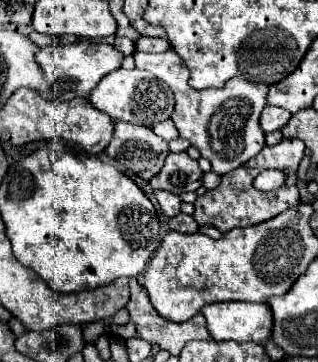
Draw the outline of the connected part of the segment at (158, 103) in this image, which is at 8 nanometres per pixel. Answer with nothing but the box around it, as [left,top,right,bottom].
[89,70,173,126]

